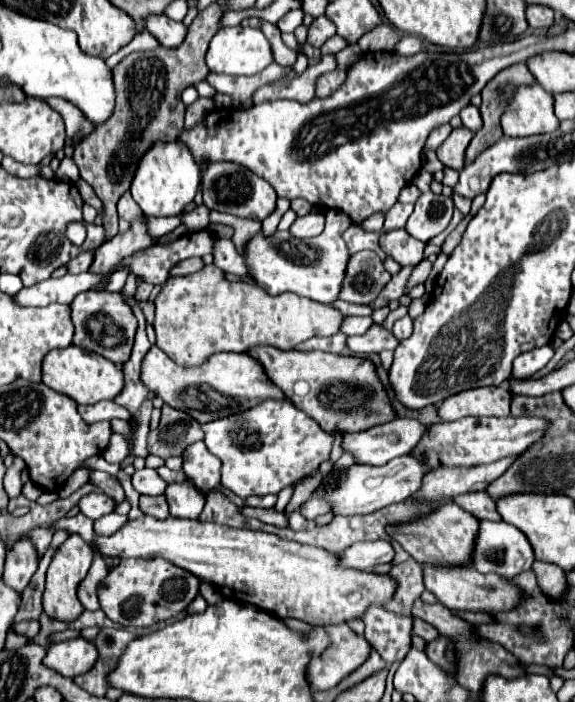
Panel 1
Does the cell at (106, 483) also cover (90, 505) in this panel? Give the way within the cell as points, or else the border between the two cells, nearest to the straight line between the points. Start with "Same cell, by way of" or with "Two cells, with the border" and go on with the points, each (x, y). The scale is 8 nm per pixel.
Two cells, with the border (99, 491), (105, 493), (105, 495), (108, 495), (109, 497), (111, 497), (111, 499), (114, 499), (118, 504)

